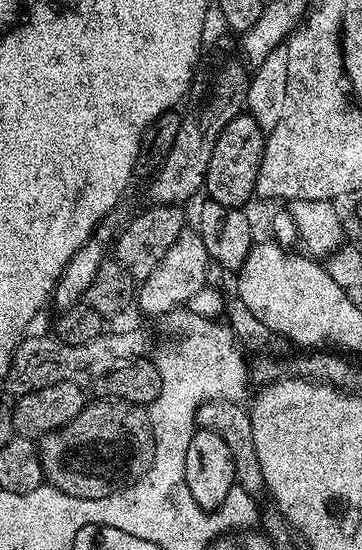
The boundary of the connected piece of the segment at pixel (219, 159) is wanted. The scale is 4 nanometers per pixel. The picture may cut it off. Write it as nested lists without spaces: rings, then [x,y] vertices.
[[[236,115],[219,133],[219,141],[215,141],[215,149],[205,173],[204,194],[219,201],[219,205],[244,208],[245,202],[254,198],[257,189],[259,165],[265,152],[266,138],[266,132],[262,131],[253,115]]]

